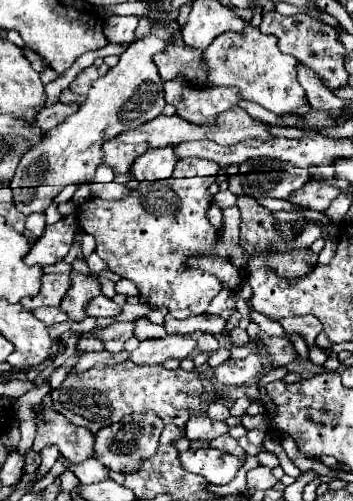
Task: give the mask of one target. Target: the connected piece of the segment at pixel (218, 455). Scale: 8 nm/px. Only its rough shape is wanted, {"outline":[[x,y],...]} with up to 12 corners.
{"outline":[[214,448],[180,454],[184,470],[210,484],[234,480],[246,456]]}

